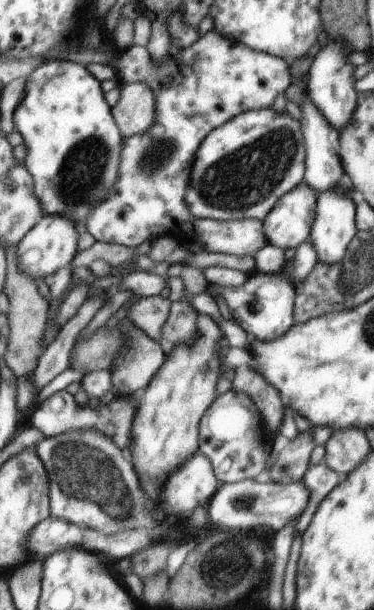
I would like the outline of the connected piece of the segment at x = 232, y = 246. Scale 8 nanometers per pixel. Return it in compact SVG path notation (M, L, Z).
M214 30L207 31L198 37L189 47L179 49L162 62L154 62L146 47L130 45L124 52L116 53L107 65L116 72L119 85L140 82L145 84L154 97L154 118L150 128L136 133L130 138L122 136L118 180L112 192L97 206L85 220L85 231L101 243L114 243L134 248L145 240L158 238L159 235L170 235L176 244L199 244L201 252L220 252L230 256L252 256L267 244L264 235L264 224L260 219L247 218L233 221L217 221L207 218L196 218L190 214L185 203L185 190L189 182L189 170L192 169L194 153L198 145L217 126L224 125L238 113L247 110L258 110L270 107L279 92L285 91L291 84L288 64L281 58L251 49L238 41L218 34Z

